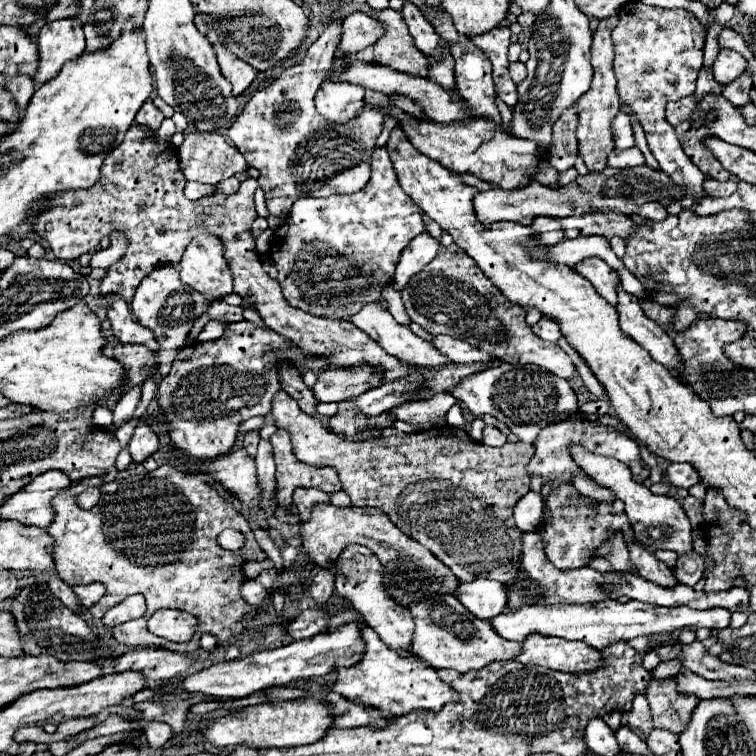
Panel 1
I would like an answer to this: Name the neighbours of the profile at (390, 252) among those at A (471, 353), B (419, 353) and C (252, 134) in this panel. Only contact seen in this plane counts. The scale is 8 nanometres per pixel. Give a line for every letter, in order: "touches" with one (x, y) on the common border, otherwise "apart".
A: apart
B: touches (370, 303)
C: touches (333, 193)

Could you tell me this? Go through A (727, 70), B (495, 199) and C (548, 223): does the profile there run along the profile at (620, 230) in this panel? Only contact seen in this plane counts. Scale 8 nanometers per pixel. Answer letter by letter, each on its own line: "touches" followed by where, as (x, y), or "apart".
A: apart
B: touches (596, 211)
C: touches (563, 228)

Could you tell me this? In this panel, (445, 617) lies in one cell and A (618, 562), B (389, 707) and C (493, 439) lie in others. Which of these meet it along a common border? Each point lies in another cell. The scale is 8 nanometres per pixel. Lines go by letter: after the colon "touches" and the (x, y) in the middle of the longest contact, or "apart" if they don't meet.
A: apart
B: touches (426, 662)
C: apart

